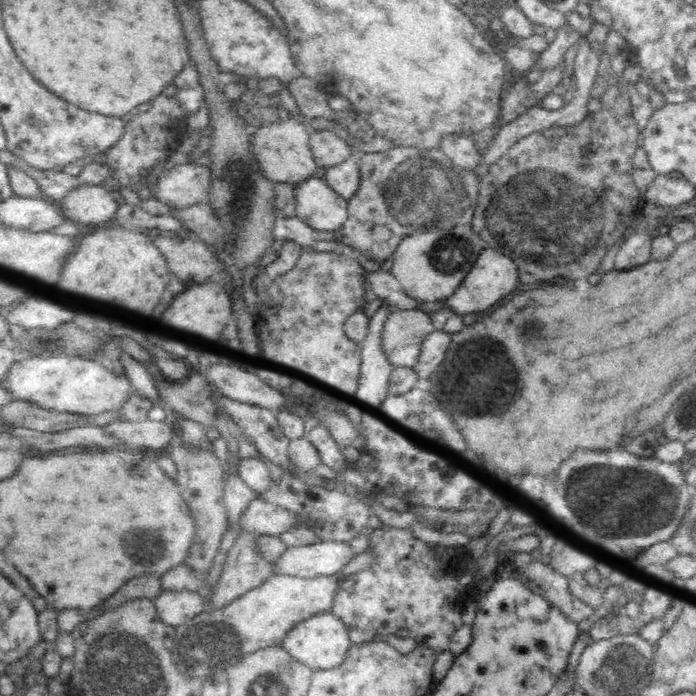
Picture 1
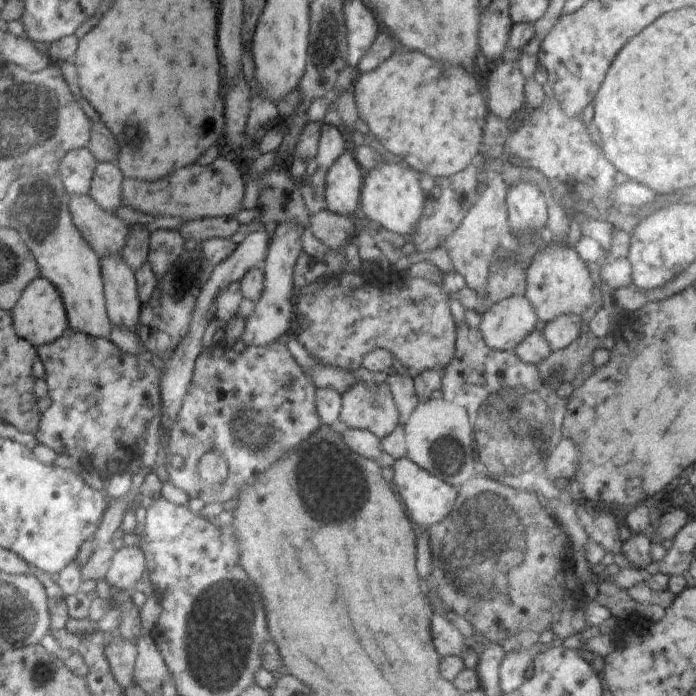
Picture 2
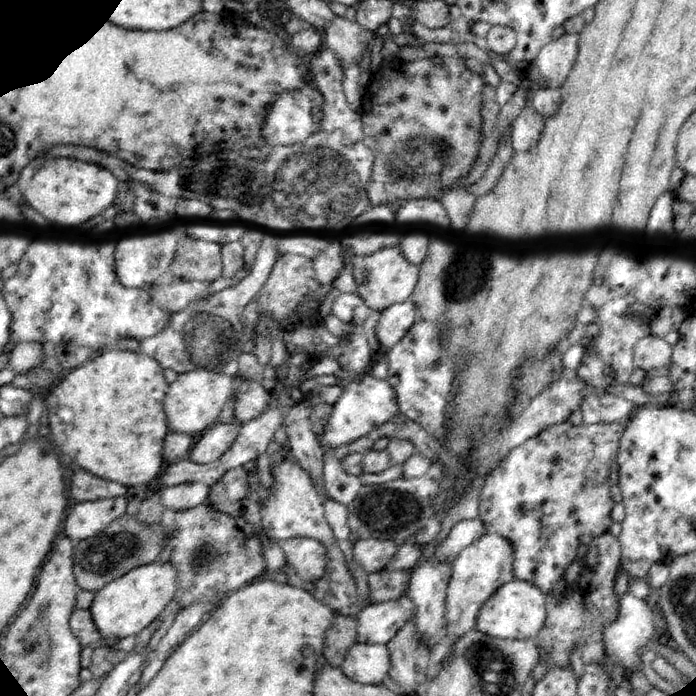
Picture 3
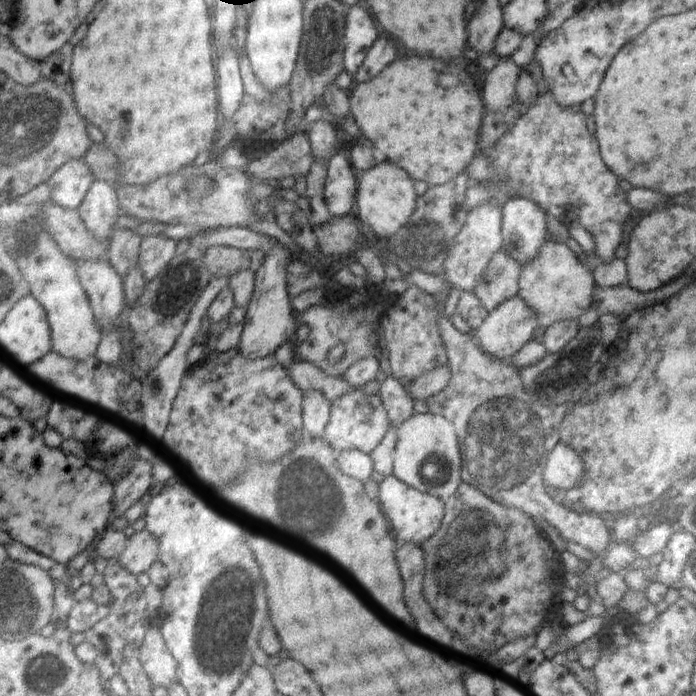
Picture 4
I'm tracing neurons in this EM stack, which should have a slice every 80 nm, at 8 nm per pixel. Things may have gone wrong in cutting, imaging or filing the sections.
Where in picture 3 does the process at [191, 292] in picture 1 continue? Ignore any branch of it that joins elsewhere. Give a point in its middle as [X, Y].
[193, 400]

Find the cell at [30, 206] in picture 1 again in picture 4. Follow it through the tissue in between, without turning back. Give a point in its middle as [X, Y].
[486, 21]

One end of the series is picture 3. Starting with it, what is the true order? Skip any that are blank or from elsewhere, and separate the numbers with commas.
3, 4, 2, 1

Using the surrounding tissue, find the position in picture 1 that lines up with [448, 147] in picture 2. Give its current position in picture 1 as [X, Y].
[138, 268]

